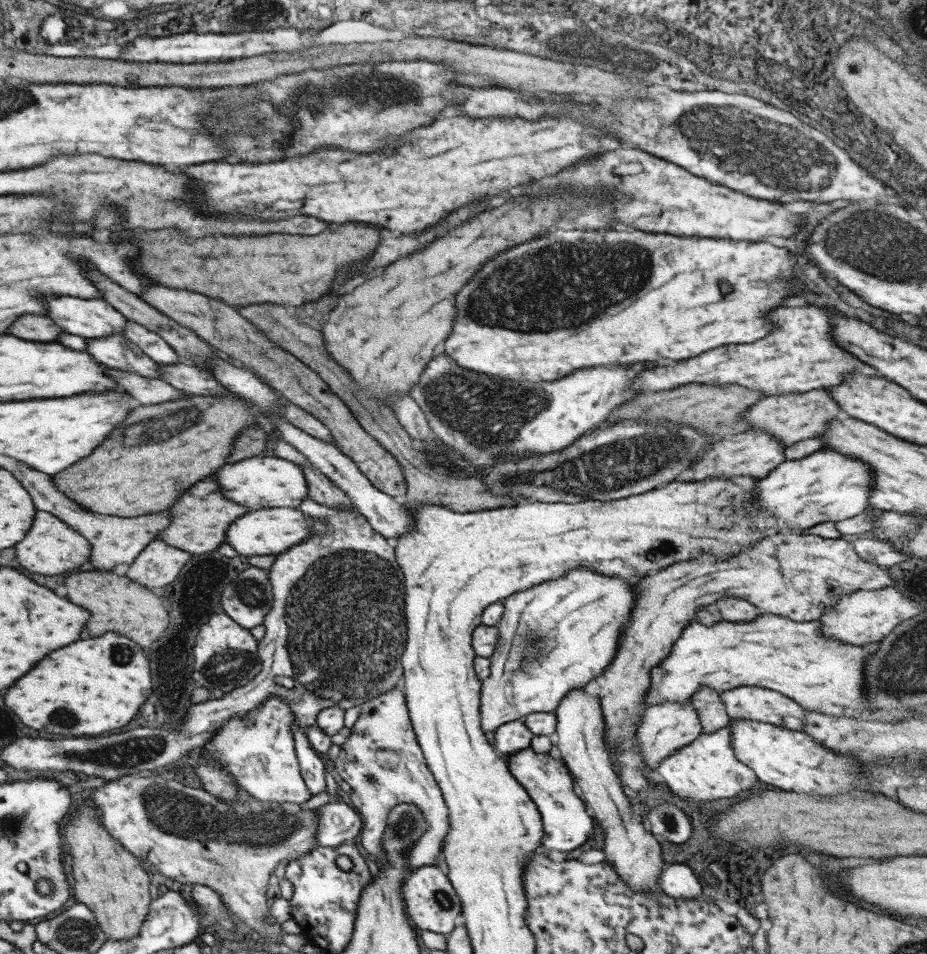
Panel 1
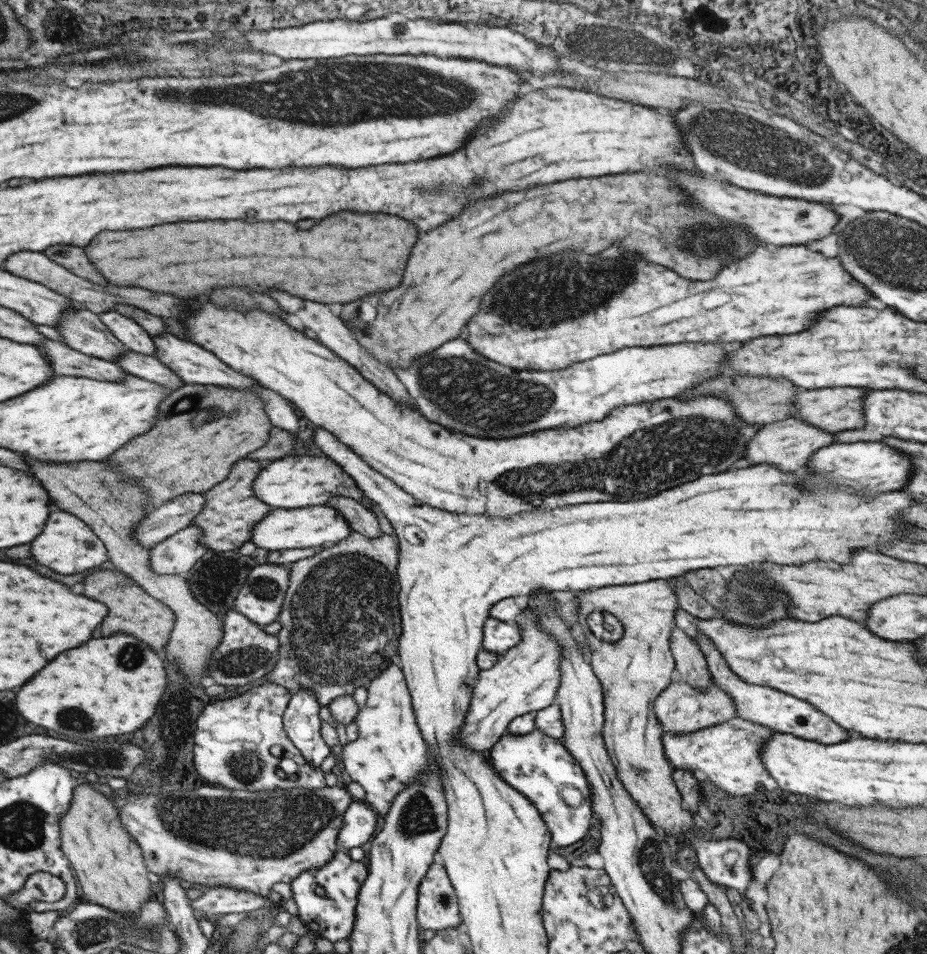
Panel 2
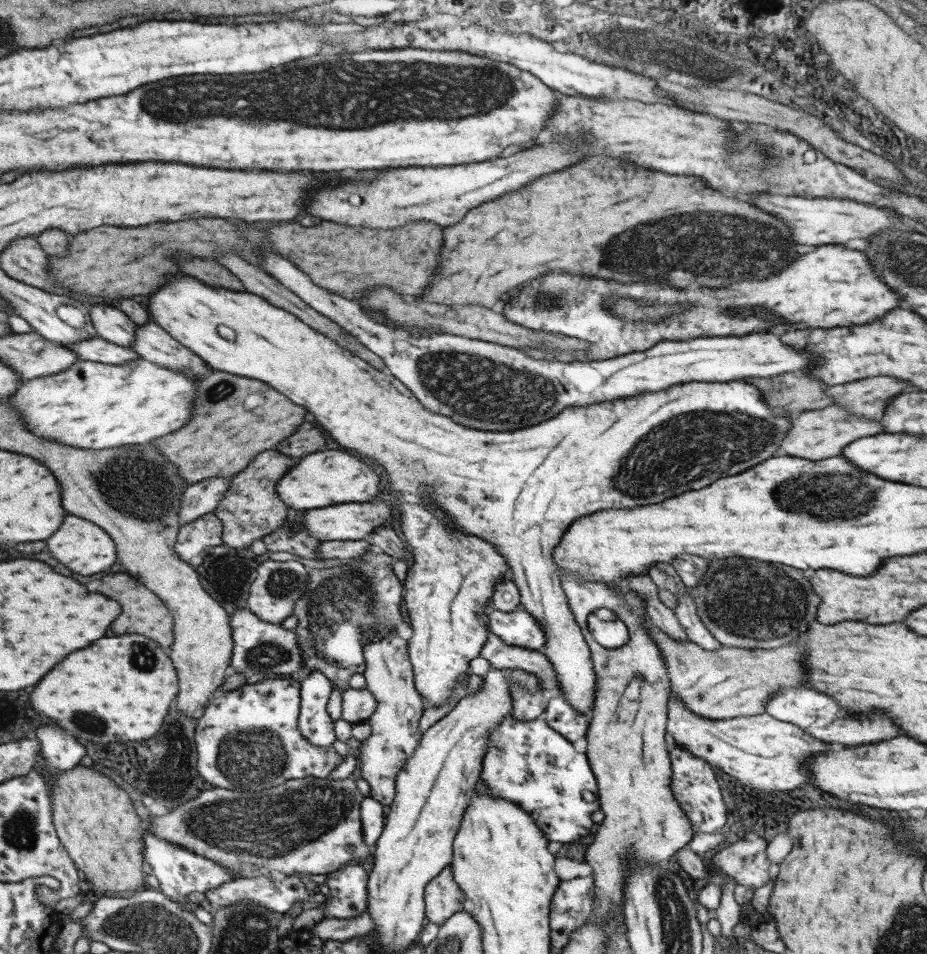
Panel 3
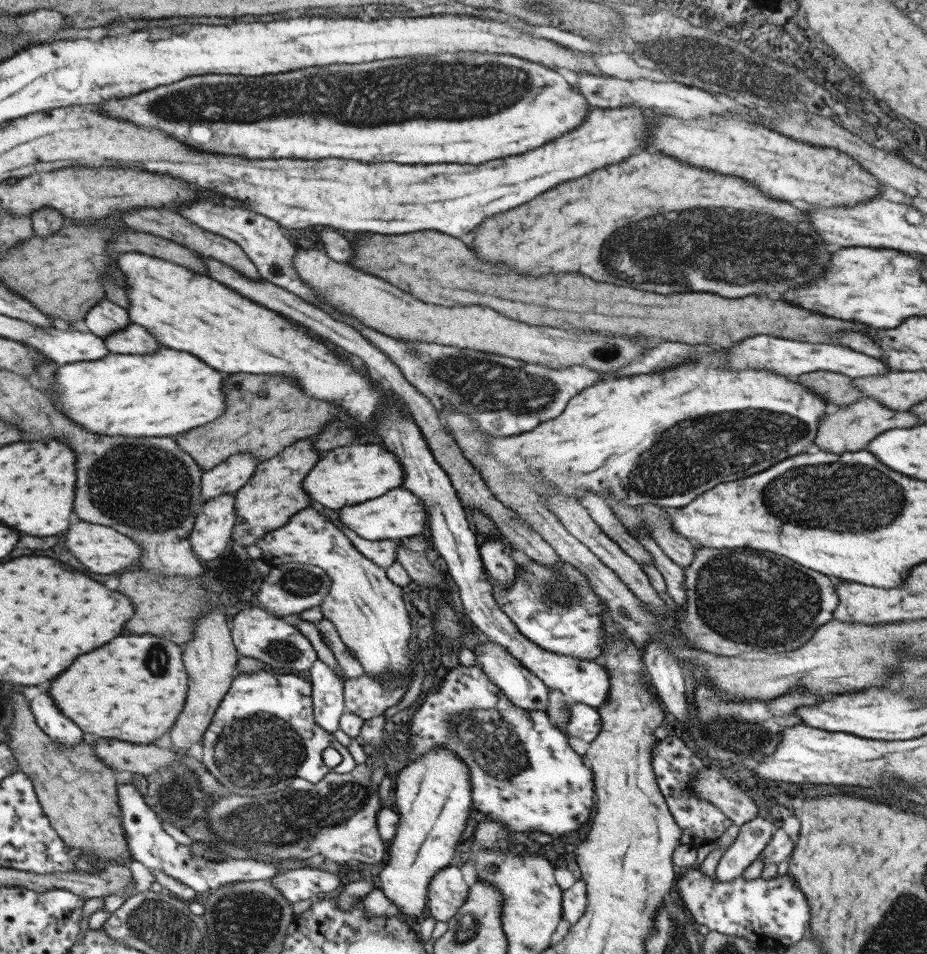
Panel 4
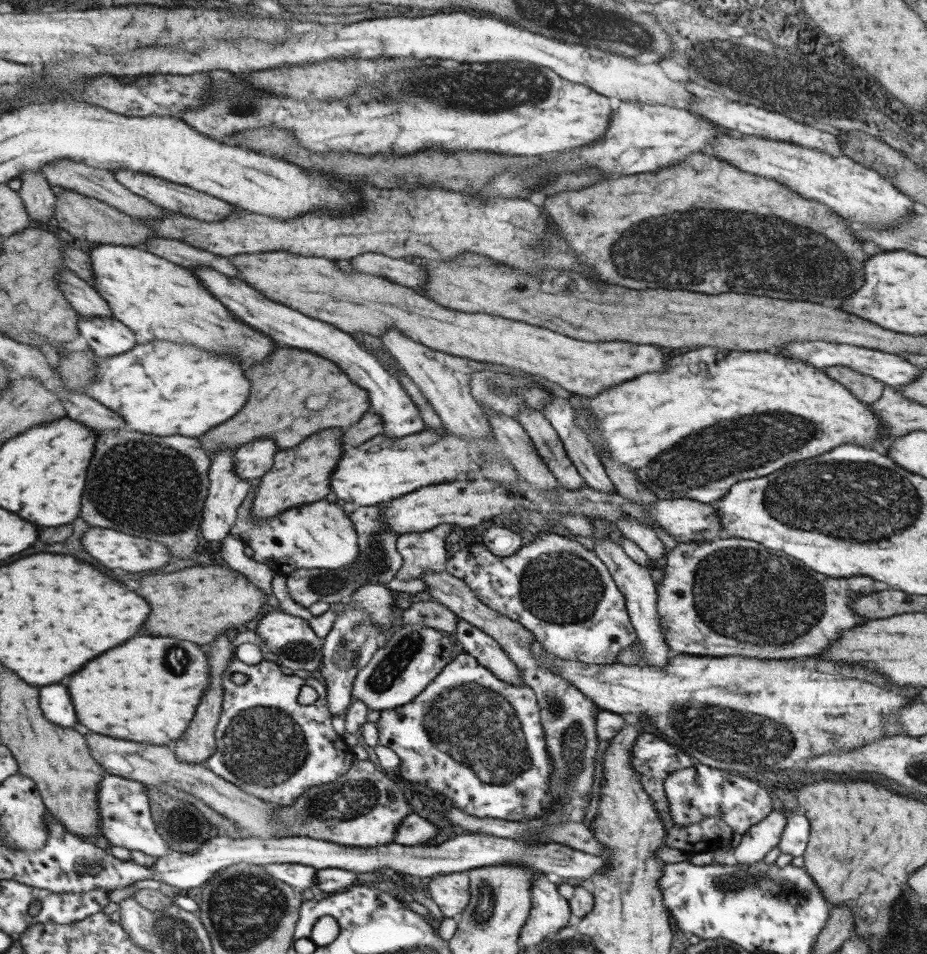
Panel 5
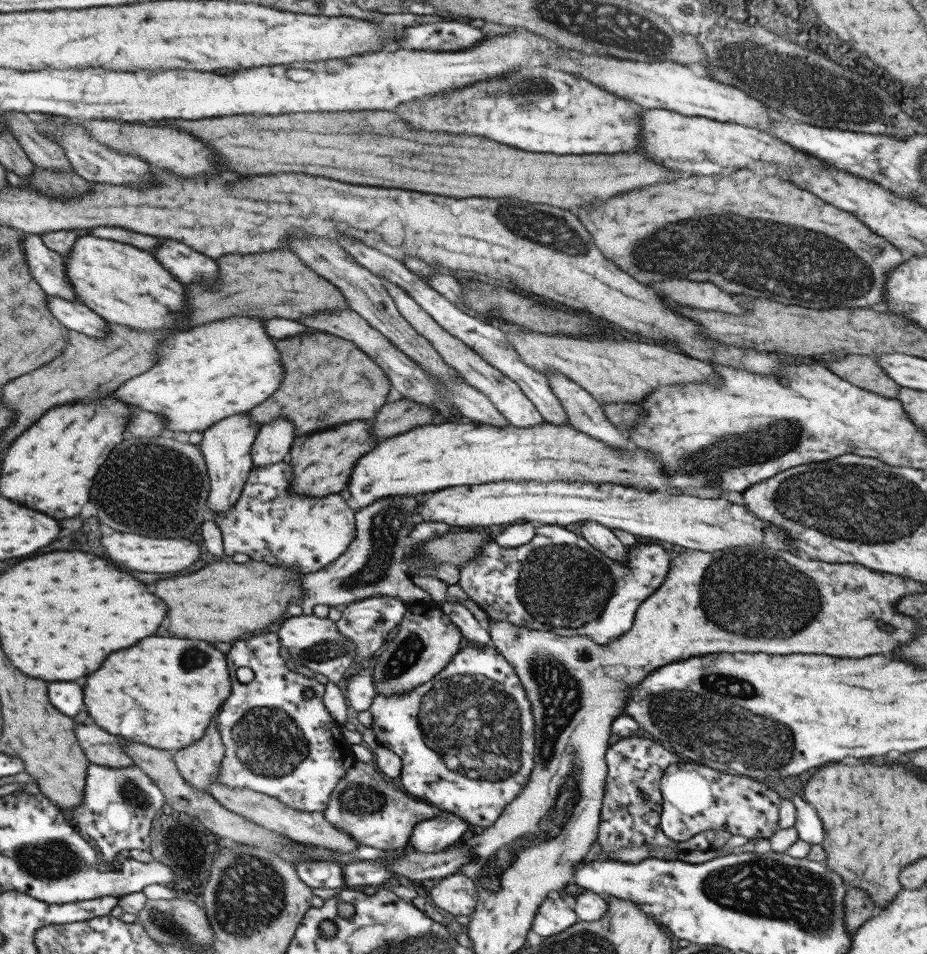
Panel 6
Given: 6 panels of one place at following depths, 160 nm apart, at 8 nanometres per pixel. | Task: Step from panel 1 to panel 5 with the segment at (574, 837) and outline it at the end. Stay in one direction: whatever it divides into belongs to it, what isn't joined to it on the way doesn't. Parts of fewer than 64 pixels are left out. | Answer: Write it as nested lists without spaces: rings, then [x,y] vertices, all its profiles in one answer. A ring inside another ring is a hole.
[[[455,651],[452,659],[446,664],[439,674],[415,697],[405,704],[392,709],[379,711],[379,718],[374,722],[378,732],[378,744],[390,748],[400,760],[398,764],[401,777],[411,784],[429,788],[435,793],[443,794],[451,804],[459,810],[466,812],[469,816],[477,818],[491,817],[497,820],[523,821],[542,817],[550,805],[550,794],[548,791],[548,776],[553,771],[551,762],[545,750],[543,731],[539,720],[539,707],[537,706],[534,692],[527,685],[512,685],[501,680],[489,669],[478,663],[478,660],[470,654]]]

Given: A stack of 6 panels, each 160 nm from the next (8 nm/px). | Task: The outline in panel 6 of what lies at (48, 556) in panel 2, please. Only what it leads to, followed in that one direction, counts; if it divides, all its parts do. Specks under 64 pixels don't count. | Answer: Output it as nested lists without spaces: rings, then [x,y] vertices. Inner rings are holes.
[[[113,532],[107,538],[101,538],[101,546],[107,552],[109,560],[115,560],[115,564],[135,568],[139,572],[155,572],[155,574],[167,574],[167,572],[181,572],[187,566],[191,566],[199,558],[199,545],[191,538],[145,538],[135,534],[121,534]]]

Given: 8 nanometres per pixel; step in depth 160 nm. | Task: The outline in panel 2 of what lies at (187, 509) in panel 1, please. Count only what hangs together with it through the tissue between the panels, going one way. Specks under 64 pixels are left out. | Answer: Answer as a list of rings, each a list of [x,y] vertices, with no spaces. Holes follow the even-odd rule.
[[[247,457],[238,459],[223,480],[201,494],[203,509],[189,523],[189,526],[197,526],[201,530],[199,542],[207,549],[218,551],[238,549],[243,542],[250,540],[253,525],[259,523],[265,514],[272,510],[259,498],[255,498],[251,492],[254,478],[262,469],[262,465],[265,465],[265,462],[249,460]]]

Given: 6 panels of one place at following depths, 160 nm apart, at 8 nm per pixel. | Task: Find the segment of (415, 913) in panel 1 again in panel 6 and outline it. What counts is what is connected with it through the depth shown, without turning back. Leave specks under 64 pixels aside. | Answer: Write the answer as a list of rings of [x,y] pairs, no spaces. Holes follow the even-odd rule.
[[[459,872],[436,880],[429,896],[433,906],[447,916],[468,916],[478,898],[473,881]]]

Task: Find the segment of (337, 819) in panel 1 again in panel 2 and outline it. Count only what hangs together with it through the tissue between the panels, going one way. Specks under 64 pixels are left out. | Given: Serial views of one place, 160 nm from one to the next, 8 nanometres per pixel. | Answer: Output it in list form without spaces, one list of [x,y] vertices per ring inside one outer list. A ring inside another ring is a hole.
[[[352,800],[343,813],[342,825],[336,836],[340,848],[347,850],[365,844],[373,836],[376,815],[365,802]]]

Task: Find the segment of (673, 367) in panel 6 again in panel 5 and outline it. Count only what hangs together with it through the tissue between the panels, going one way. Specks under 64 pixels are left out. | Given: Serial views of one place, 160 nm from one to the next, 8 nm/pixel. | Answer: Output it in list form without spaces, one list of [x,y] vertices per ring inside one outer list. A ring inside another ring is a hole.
[[[289,251],[255,252],[253,254],[229,256],[228,261],[235,267],[238,276],[253,290],[260,292],[267,300],[283,304],[315,320],[338,328],[341,332],[364,332],[379,337],[387,327],[397,327],[405,336],[414,341],[453,356],[476,360],[493,365],[506,366],[527,374],[540,376],[549,382],[559,384],[571,394],[595,396],[608,386],[615,386],[637,378],[646,372],[663,372],[668,360],[667,352],[657,350],[653,345],[635,344],[627,341],[584,341],[563,336],[548,328],[525,324],[481,312],[459,312],[439,306],[425,295],[413,289],[412,285],[399,285],[385,277],[361,272],[341,272],[334,261],[320,256],[301,256]]]

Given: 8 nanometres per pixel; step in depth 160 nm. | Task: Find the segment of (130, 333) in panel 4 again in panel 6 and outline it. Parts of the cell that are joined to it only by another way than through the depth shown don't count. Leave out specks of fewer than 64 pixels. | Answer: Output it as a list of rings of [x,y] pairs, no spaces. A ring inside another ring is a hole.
[[[56,296],[45,297],[49,312],[63,327],[94,339],[104,339],[108,333],[107,322],[79,301]]]

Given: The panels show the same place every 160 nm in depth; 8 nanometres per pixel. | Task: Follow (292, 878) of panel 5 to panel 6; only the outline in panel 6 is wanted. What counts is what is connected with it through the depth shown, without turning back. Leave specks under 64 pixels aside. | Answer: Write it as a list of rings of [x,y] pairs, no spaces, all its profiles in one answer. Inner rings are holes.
[[[299,861],[297,876],[311,888],[343,888],[343,867],[335,861]]]

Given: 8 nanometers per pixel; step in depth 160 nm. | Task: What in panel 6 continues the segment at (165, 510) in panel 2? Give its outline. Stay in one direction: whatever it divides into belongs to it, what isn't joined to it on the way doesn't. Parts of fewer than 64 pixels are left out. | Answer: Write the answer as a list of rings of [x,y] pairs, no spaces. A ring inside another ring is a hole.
[[[281,415],[262,424],[250,446],[252,469],[286,460],[294,437],[293,423]]]

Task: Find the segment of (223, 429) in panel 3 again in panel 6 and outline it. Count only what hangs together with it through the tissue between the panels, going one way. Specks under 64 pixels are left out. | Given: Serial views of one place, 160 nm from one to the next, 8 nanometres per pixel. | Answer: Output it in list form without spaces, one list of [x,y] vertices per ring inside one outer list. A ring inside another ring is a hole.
[[[313,331],[274,341],[284,368],[282,383],[261,404],[243,412],[259,426],[281,415],[294,426],[294,436],[333,428],[352,420],[369,421],[393,393],[385,373],[351,341]]]

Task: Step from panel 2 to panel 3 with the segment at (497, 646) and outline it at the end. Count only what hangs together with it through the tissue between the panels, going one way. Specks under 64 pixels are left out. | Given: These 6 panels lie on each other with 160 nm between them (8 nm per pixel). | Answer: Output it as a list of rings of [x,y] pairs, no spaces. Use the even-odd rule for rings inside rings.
[[[521,606],[513,612],[501,612],[495,609],[487,611],[486,628],[498,636],[505,644],[531,650],[544,648],[546,636],[543,635],[537,620]]]

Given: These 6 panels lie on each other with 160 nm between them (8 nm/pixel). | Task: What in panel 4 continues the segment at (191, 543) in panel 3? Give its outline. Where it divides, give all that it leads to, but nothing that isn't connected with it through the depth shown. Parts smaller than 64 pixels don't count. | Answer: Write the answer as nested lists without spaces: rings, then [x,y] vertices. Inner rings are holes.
[[[233,493],[217,496],[202,504],[189,533],[193,554],[199,560],[215,559],[230,542],[233,529]]]

